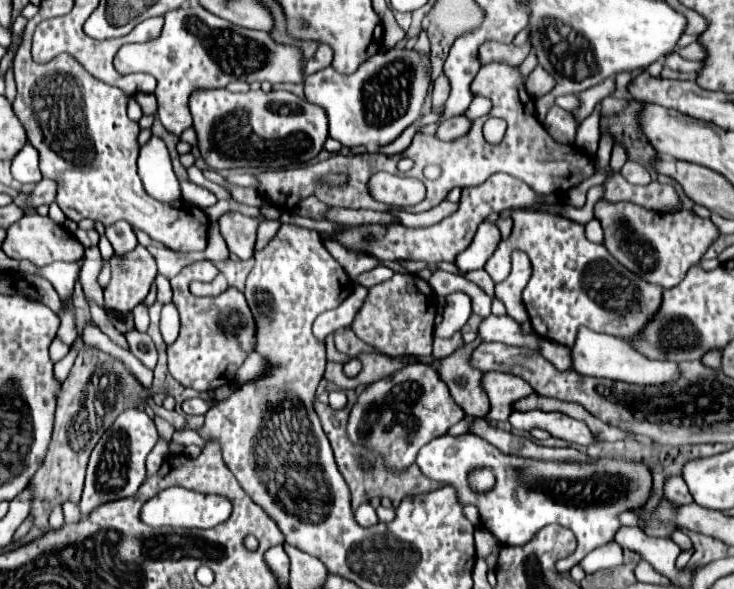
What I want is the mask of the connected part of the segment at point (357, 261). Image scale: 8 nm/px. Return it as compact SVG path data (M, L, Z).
M325 240L323 244L331 256L343 267L346 274L350 274L350 280L356 280L360 274L364 274L364 272L368 272L368 270L378 266L378 260L374 260L372 256L348 252L338 242Z

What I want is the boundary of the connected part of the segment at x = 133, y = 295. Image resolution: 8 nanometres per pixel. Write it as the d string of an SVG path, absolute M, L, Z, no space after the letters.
M138 244L138 248L126 256L114 254L110 270L112 276L104 288L104 308L126 314L146 298L150 284L156 278L156 262L152 254Z

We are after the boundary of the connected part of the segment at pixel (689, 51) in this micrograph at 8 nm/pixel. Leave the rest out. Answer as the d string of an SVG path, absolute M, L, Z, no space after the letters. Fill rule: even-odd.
M694 42L694 44L686 46L686 48L680 48L678 54L680 54L682 58L686 58L686 60L704 60L704 58L706 58L706 50L704 50L704 46L698 44L698 42Z

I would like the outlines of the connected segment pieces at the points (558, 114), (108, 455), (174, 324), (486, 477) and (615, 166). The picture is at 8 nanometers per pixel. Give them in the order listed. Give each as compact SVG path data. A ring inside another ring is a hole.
M552 104L548 108L546 120L544 120L544 128L550 132L550 136L554 138L554 142L558 144L574 144L576 140L576 132L578 132L578 120L572 112L562 110L560 106Z
M128 408L122 412L114 424L108 428L106 434L102 434L100 442L92 450L88 470L86 470L86 484L80 500L80 512L82 516L90 516L98 504L130 498L138 492L140 484L146 478L146 456L158 442L158 432L152 422L152 418L140 410L140 408Z
M168 302L162 308L162 320L160 320L160 332L162 332L162 338L164 338L166 346L170 346L178 338L178 330L180 330L178 310L176 310L176 306L172 302Z
M480 468L470 474L470 484L480 492L490 490L494 486L494 474L488 468Z
M615 143L610 157L610 166L614 172L620 172L622 166L626 163L627 152L623 145Z

